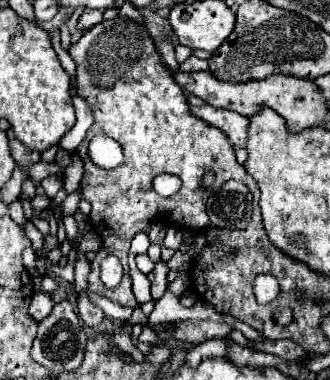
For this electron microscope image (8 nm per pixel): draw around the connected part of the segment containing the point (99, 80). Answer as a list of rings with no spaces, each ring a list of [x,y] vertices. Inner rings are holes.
[[[124,16],[102,20],[70,46],[70,56],[76,62],[78,94],[88,100],[94,112],[94,124],[78,146],[78,154],[84,160],[86,170],[80,186],[82,196],[92,204],[90,220],[102,238],[102,250],[98,256],[114,254],[124,266],[122,282],[116,288],[106,288],[100,280],[100,268],[96,268],[98,262],[92,262],[88,292],[106,296],[122,306],[138,308],[128,272],[128,250],[136,232],[148,232],[150,224],[158,216],[164,216],[164,220],[172,224],[196,230],[208,226],[206,192],[200,190],[200,178],[208,170],[216,172],[214,188],[220,188],[226,180],[238,180],[250,188],[256,200],[260,198],[260,190],[256,180],[248,176],[246,168],[236,162],[228,136],[190,112],[186,92],[176,84],[174,74],[162,62],[156,44],[144,26]],[[98,134],[120,142],[124,150],[124,162],[120,166],[104,170],[90,160],[88,142]],[[162,172],[176,174],[182,180],[178,194],[162,198],[152,190],[152,178]]]

